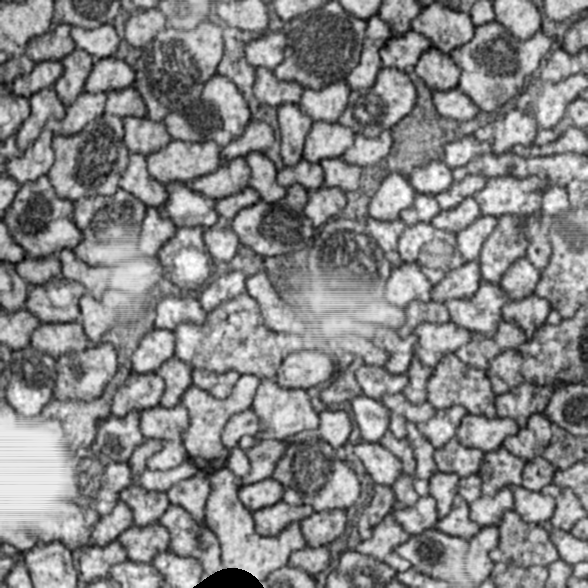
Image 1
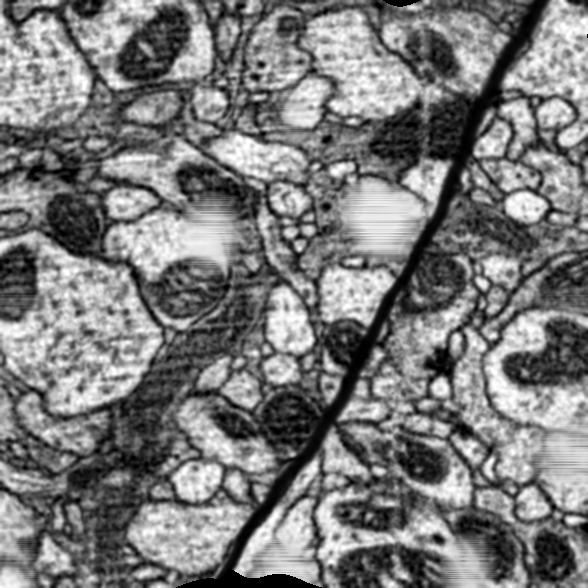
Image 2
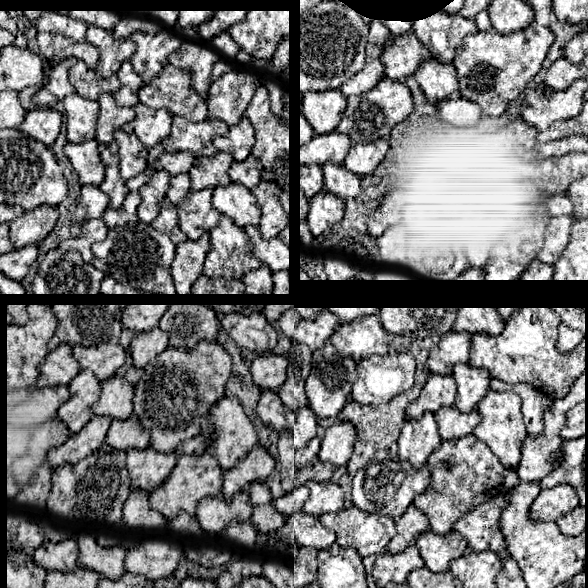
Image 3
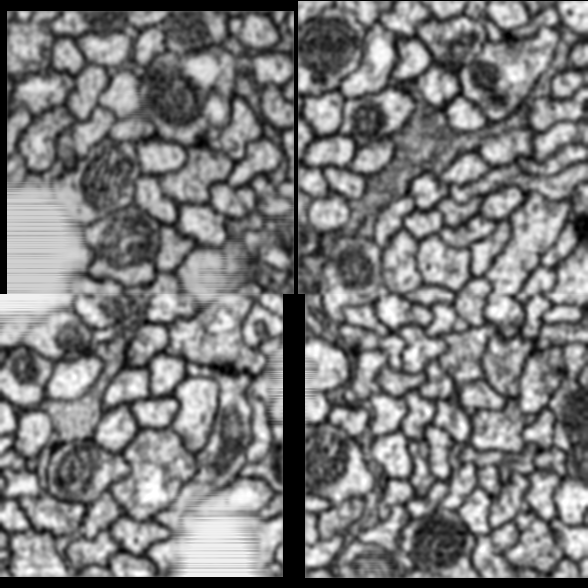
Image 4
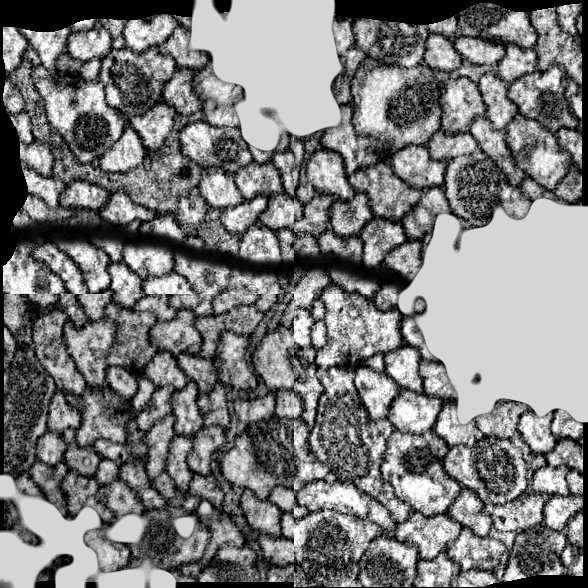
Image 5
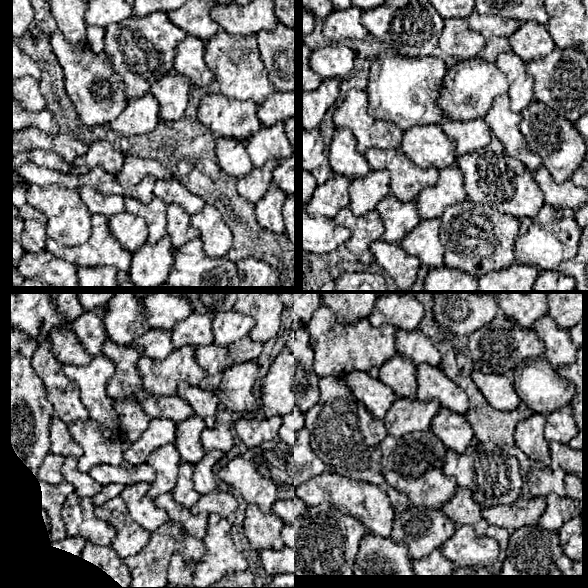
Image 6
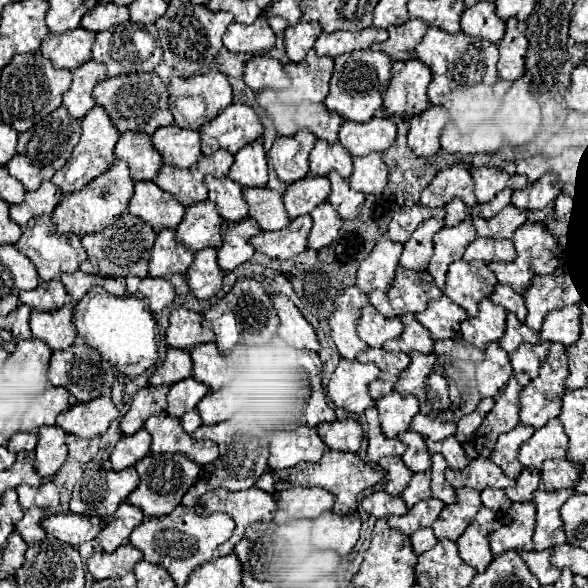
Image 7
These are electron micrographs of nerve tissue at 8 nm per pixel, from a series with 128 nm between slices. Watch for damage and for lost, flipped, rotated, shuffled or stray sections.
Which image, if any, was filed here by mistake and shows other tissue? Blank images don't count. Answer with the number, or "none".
2

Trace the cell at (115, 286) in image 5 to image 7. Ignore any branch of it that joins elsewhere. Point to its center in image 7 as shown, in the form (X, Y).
(490, 326)

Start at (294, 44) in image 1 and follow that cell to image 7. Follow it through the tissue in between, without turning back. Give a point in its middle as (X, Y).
(311, 79)

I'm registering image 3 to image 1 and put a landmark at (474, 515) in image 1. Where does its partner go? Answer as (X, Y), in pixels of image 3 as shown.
(179, 216)

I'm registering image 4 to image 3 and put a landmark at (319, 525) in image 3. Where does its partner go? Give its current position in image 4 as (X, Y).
(14, 510)

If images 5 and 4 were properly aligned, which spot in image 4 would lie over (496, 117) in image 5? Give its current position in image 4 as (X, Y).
(89, 109)

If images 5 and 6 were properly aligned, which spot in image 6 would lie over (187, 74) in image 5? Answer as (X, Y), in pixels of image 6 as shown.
(199, 38)

